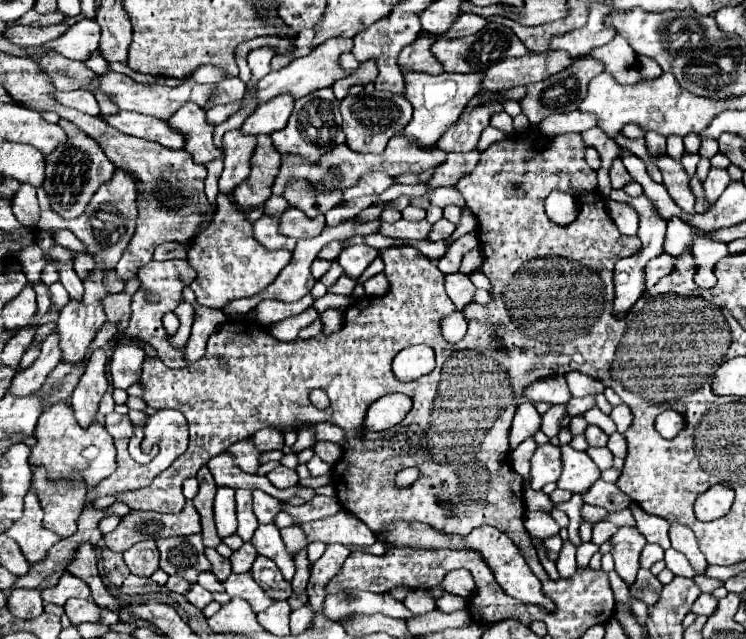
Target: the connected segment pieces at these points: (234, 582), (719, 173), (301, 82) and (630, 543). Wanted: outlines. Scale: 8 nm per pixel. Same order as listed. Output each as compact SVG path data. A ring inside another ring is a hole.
M230 574L228 580L224 582L224 588L230 596L238 596L238 598L244 598L252 604L254 612L262 612L270 606L270 598L266 596L266 592L254 582L254 578L250 574Z
M712 168L710 174L708 174L708 178L706 178L704 184L702 184L702 188L704 188L704 200L706 200L708 204L714 204L714 202L720 198L720 194L726 190L728 184L730 184L728 172L726 172L726 170Z
M330 38L326 40L324 44L320 44L318 48L314 48L308 56L302 56L302 58L294 58L288 66L284 66L282 70L276 70L276 72L270 72L266 74L264 78L260 78L256 82L256 88L250 88L248 92L256 96L256 106L262 106L266 102L270 102L272 98L280 96L280 94L290 94L292 98L302 98L318 88L324 88L324 86L332 86L336 80L340 80L342 76L348 76L350 70L342 70L338 66L338 58L342 52L350 50L352 48L352 38Z
M622 526L610 536L608 542L612 546L610 554L614 556L614 564L616 564L614 570L626 582L634 582L636 572L638 572L638 558L640 558L644 544L646 544L646 538L638 532L638 528Z

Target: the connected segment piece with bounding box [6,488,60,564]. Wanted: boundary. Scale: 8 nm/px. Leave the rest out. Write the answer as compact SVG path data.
M30 488L26 494L22 518L16 520L12 528L6 530L6 534L20 546L30 564L42 560L42 556L46 556L50 546L54 546L60 540L58 534L42 526L42 518L44 510L38 502L38 494L34 492L34 488Z

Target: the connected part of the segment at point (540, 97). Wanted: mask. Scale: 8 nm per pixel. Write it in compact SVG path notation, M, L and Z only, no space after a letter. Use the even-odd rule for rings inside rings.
M586 56L582 60L572 62L568 68L564 68L562 72L546 78L542 82L528 84L526 86L526 96L520 100L522 112L526 114L526 118L530 120L530 124L540 124L546 116L550 116L554 112L572 112L572 110L576 110L578 104L586 98L586 90L588 90L590 80L594 76L598 76L602 70L604 70L604 66L598 64L598 60Z

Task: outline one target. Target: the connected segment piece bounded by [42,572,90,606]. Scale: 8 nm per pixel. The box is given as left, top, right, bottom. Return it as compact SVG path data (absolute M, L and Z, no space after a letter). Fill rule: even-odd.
M64 572L64 576L60 578L60 582L56 586L42 590L44 602L52 602L52 604L60 604L60 606L70 598L88 598L88 596L90 596L90 588L86 588L84 580L78 580L78 578L70 576L68 572Z

